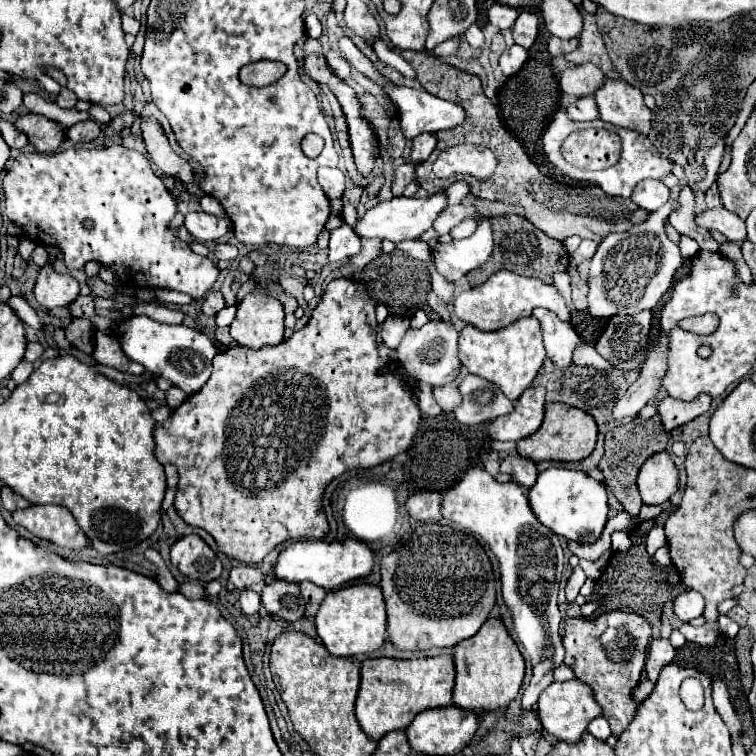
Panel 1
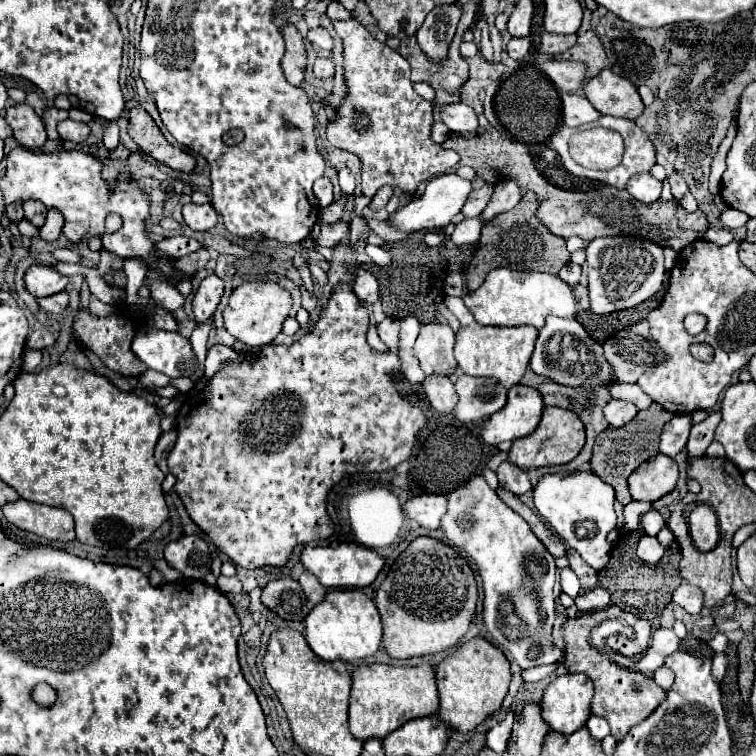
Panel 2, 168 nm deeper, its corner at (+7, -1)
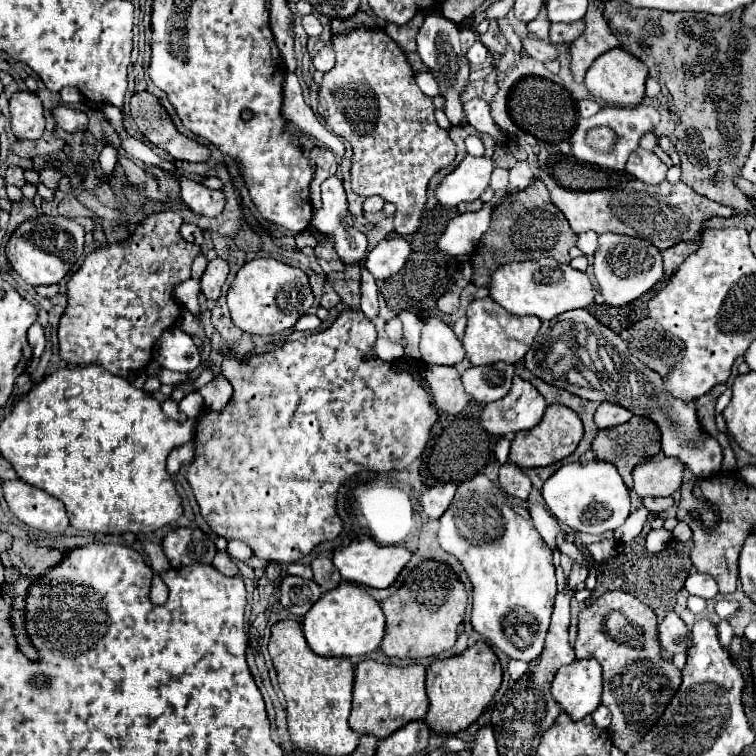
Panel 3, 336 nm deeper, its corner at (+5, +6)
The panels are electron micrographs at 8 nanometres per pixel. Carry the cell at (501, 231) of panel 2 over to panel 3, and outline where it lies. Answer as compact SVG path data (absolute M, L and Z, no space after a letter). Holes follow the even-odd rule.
M533 180L525 190L507 194L505 200L493 208L489 232L485 232L485 238L481 238L471 258L473 284L489 288L493 270L507 262L551 256L563 264L569 264L569 248L575 246L575 242L577 234L571 230L567 218L561 216L561 210L553 206L545 184L541 180Z

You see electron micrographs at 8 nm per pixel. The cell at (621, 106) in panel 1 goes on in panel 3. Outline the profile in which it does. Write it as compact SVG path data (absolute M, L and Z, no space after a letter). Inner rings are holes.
M613 48L613 50L607 50L605 54L601 54L601 58L597 58L597 62L593 62L593 66L587 70L585 86L597 100L603 100L605 104L635 106L635 104L641 104L641 100L645 96L647 74L649 74L649 68L643 62L639 62L637 58L627 54L627 50Z

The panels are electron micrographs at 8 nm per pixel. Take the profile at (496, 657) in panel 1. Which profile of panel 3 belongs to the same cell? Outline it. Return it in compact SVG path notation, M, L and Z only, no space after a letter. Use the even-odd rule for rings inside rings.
M477 642L457 656L435 660L427 668L429 712L425 716L425 724L435 734L457 734L469 728L481 716L485 706L493 700L499 686L501 686L501 664L495 652L485 642Z

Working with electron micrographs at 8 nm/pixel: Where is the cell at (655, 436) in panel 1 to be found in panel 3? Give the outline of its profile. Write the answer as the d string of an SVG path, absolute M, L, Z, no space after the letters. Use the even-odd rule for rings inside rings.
M633 416L629 422L621 424L621 426L613 426L613 428L607 428L607 430L601 430L597 434L597 438L593 440L593 452L599 460L605 460L605 462L611 462L617 466L619 474L623 476L627 488L633 486L633 480L631 480L631 472L633 468L653 456L655 452L661 450L661 442L659 442L661 434L659 434L659 428L655 426L655 422L651 422L649 418L643 418L643 416Z

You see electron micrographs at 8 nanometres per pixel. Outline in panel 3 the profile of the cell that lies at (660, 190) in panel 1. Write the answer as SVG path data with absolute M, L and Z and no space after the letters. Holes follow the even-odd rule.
M637 148L627 160L627 172L633 174L637 180L643 180L649 184L659 184L665 180L667 166L665 166L665 162L661 162L661 158L657 154Z

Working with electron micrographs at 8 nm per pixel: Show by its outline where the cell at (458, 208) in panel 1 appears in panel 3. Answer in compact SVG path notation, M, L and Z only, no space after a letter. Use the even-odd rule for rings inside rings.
M497 168L497 170L491 174L491 184L489 184L489 188L493 188L493 190L505 190L505 188L507 188L507 180L509 180L509 172L503 170L503 168Z

